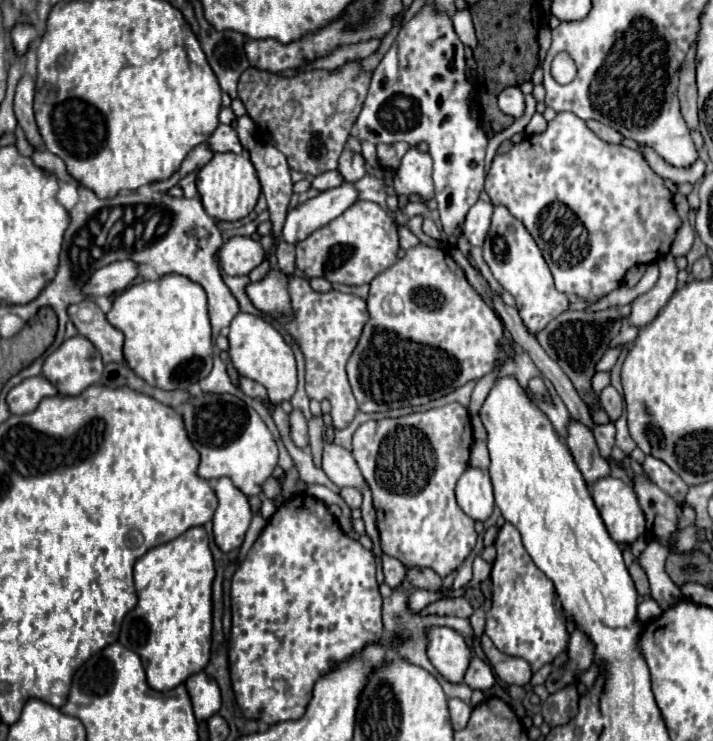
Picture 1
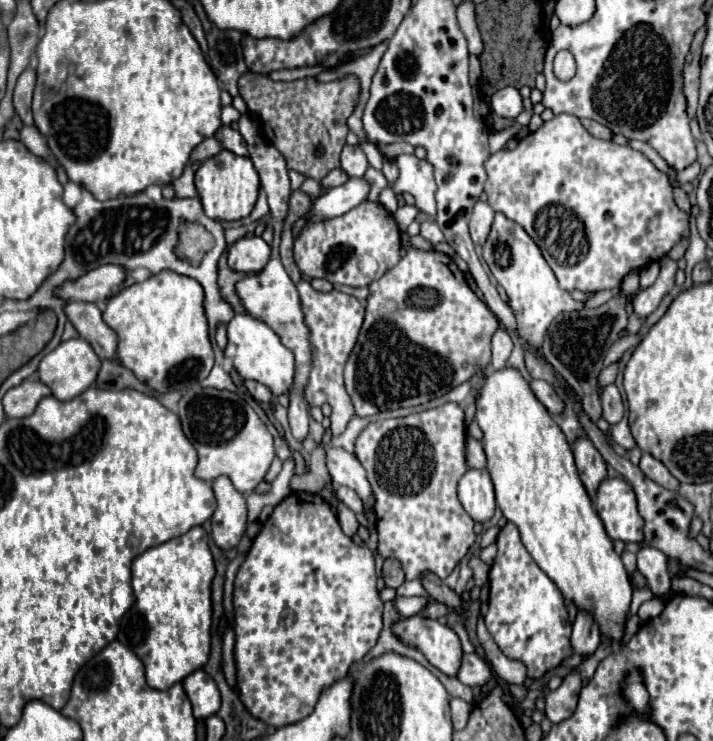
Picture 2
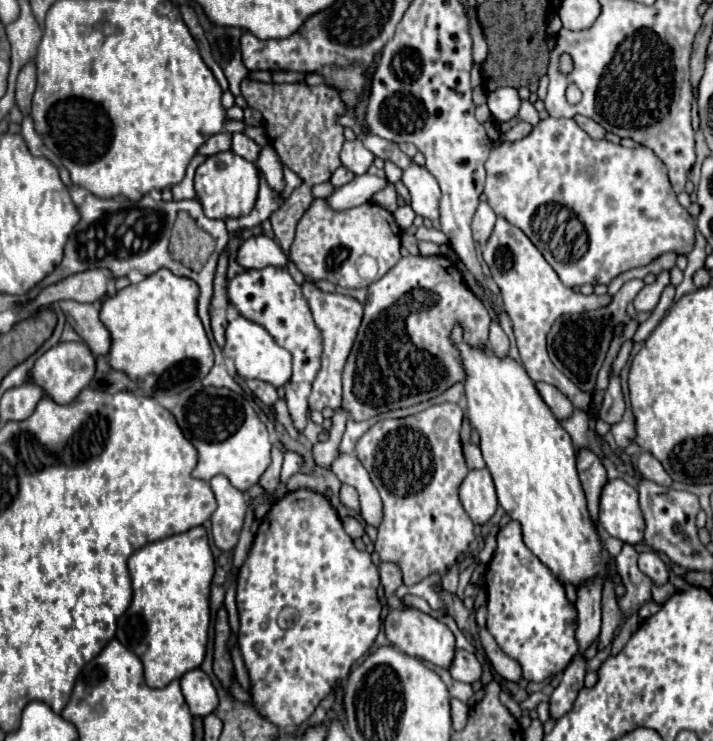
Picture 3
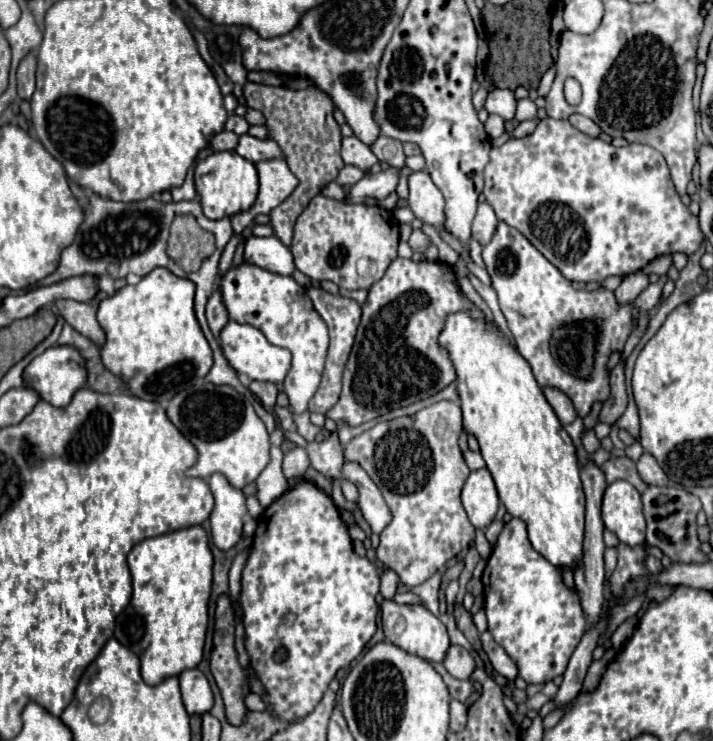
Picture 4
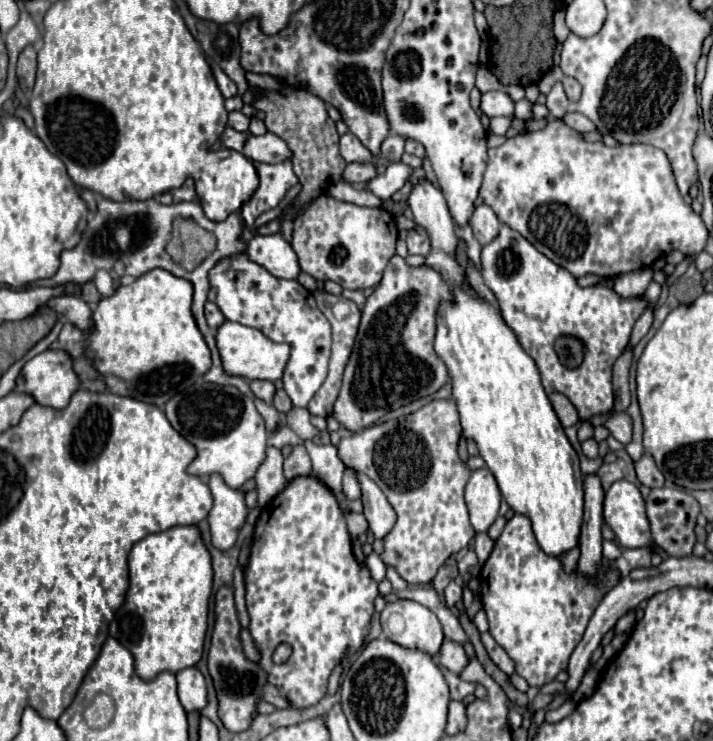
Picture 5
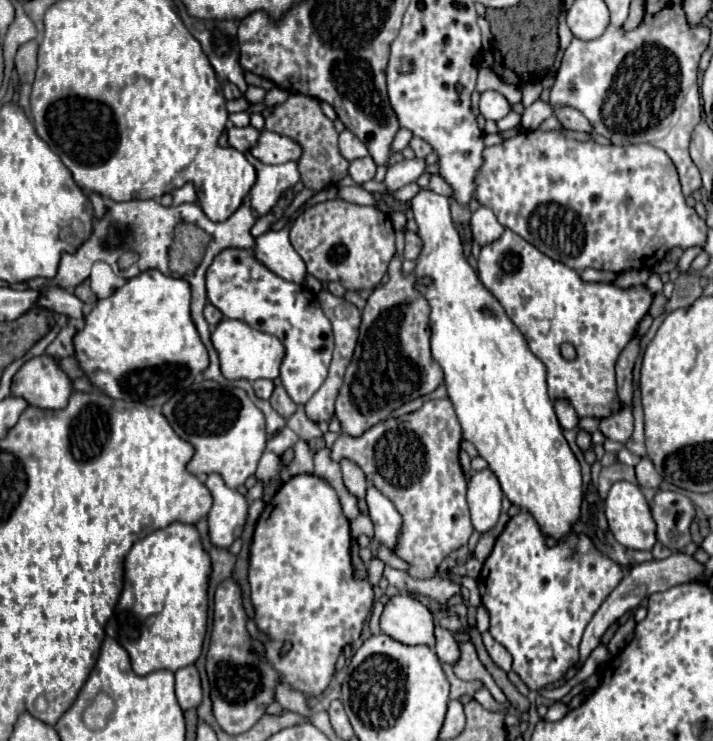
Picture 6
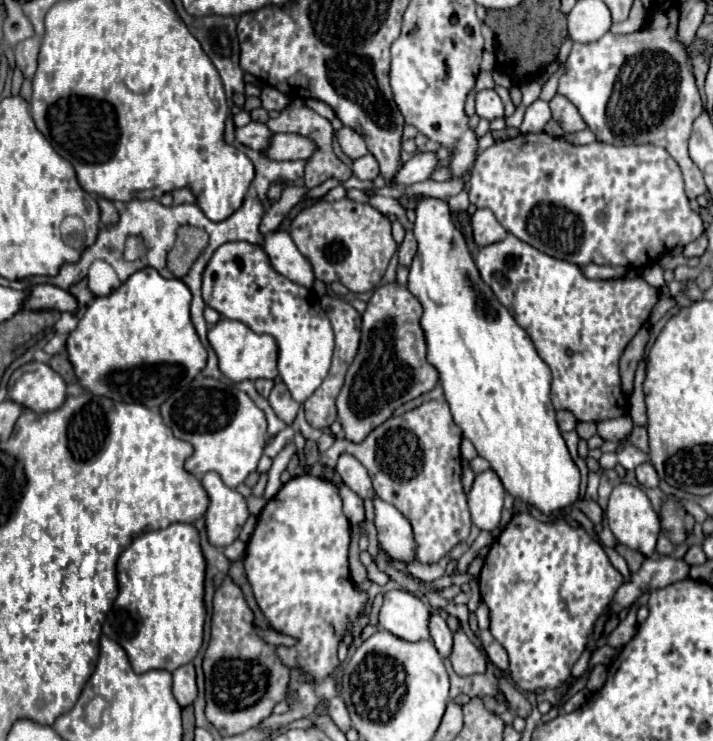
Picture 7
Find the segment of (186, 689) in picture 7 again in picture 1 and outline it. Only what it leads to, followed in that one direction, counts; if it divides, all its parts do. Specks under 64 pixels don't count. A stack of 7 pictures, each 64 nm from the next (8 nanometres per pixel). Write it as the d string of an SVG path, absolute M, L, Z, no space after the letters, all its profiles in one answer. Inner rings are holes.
M198 672L186 680L188 694L192 698L196 720L208 720L220 710L220 690L214 678L206 672Z

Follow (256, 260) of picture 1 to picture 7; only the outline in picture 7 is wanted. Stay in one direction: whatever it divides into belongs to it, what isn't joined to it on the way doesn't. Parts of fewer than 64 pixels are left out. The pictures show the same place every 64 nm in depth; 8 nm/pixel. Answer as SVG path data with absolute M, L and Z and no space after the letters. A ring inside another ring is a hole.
M272 232L270 236L266 236L264 250L270 256L272 266L282 276L286 276L288 280L292 280L304 288L312 288L312 284L316 280L316 276L312 272L312 264L296 248L296 244L292 242L288 232Z

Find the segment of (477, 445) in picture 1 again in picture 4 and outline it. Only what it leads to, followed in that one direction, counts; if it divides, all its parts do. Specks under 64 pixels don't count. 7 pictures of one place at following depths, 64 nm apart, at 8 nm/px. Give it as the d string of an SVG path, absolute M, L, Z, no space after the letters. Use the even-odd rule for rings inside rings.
M466 450L466 452L464 452L464 460L466 460L466 464L468 464L470 470L478 470L478 468L484 468L484 466L486 466L480 452L470 452L470 450Z

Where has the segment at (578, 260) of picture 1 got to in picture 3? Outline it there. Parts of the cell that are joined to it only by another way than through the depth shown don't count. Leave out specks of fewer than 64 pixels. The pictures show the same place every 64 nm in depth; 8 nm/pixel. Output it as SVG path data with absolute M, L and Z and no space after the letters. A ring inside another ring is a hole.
M570 118L540 120L526 138L492 148L484 194L492 210L518 226L570 288L610 284L618 274L646 266L664 252L688 254L696 242L694 218L678 204L666 166L650 148L624 148L608 140L592 140Z

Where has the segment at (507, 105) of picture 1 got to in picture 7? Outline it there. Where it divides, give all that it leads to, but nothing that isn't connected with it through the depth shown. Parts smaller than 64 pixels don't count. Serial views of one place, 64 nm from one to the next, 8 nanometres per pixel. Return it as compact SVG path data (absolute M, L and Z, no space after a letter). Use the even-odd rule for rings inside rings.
M480 90L476 94L476 114L486 120L502 118L504 116L504 104L500 96L494 90Z

